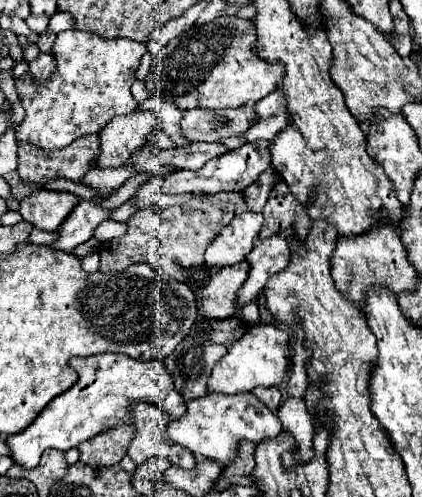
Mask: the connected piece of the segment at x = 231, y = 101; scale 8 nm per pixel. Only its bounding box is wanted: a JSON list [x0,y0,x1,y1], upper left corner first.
[146,17,282,109]

